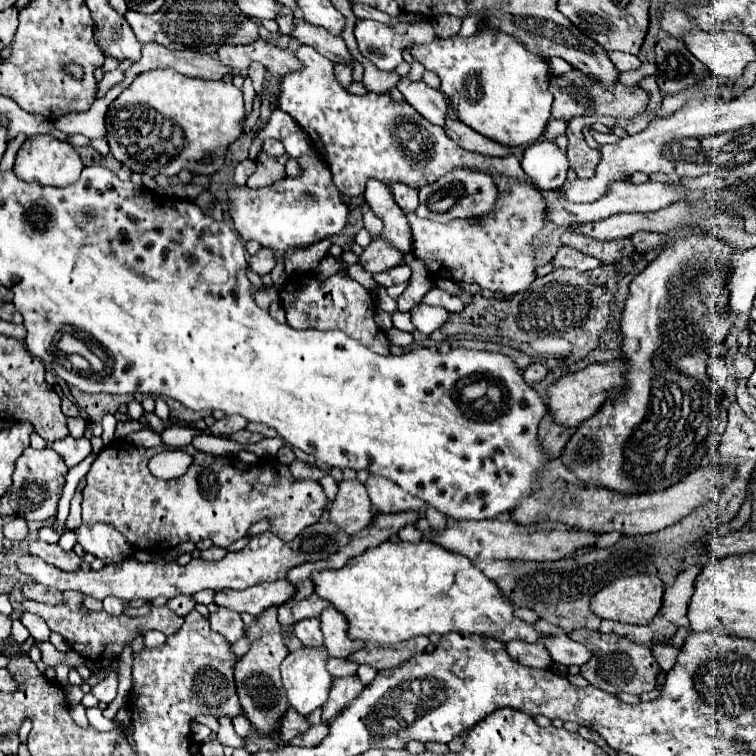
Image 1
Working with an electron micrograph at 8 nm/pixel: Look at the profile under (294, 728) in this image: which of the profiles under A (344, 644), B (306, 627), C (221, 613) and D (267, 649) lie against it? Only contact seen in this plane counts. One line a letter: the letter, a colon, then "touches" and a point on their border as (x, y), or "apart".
A: apart
B: apart
C: apart
D: touches (281, 723)

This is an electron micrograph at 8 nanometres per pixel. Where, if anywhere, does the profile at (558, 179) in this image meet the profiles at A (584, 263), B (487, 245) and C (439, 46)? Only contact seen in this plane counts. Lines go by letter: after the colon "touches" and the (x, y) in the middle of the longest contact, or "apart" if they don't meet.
A: apart
B: touches (538, 189)
C: touches (532, 143)

